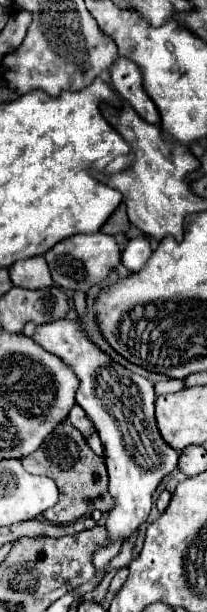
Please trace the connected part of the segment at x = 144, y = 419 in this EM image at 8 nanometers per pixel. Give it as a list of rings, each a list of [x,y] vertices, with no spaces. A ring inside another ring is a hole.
[[[57,319],[55,323],[43,323],[35,329],[33,339],[45,351],[63,359],[79,379],[75,401],[85,409],[97,427],[101,443],[105,447],[105,465],[109,471],[109,493],[115,499],[115,507],[105,517],[105,529],[109,531],[109,545],[115,539],[127,539],[141,523],[147,521],[151,511],[151,497],[161,483],[177,467],[179,453],[171,449],[157,431],[155,423],[155,393],[153,385],[133,375],[119,363],[111,361],[99,347],[95,347],[75,321]]]

